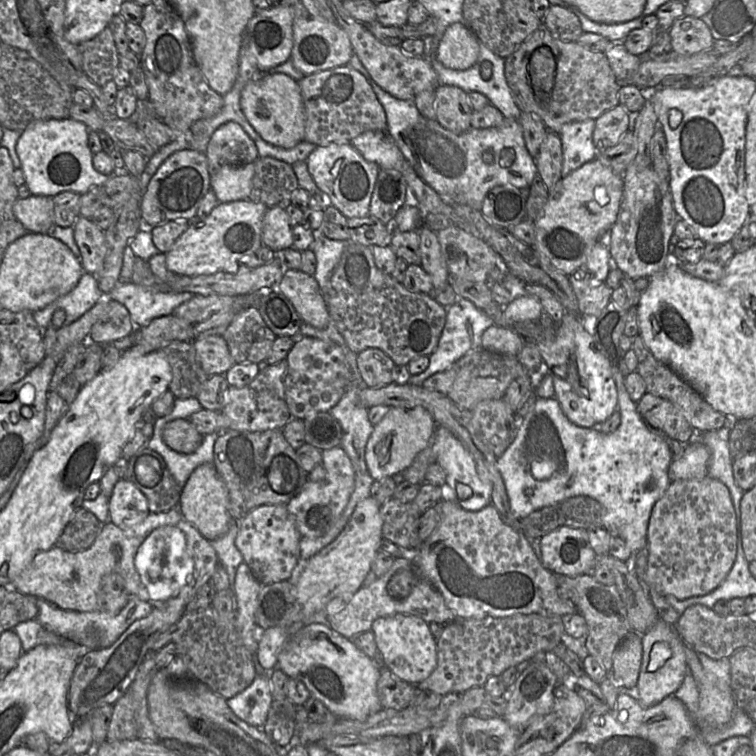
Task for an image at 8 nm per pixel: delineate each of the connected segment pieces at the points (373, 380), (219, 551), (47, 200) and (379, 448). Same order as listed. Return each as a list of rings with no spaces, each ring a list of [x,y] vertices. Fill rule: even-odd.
[[[367,348],[356,355],[359,382],[369,388],[393,383],[394,361],[379,348]]]
[[[233,519],[228,531],[221,537],[211,541],[220,564],[226,570],[230,589],[233,591],[236,571],[241,563],[243,563],[243,556],[238,550],[235,540],[238,533],[238,521]]]
[[[33,195],[18,198],[13,205],[13,214],[29,233],[46,234],[53,226],[54,204],[53,197]]]
[[[391,407],[384,418],[375,425],[366,445],[365,460],[372,478],[377,481],[404,472],[417,454],[430,445],[436,427],[432,415],[422,407]]]

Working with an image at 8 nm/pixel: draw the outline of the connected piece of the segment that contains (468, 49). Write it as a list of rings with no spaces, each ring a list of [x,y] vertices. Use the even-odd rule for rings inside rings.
[[[463,23],[447,27],[438,42],[434,59],[453,70],[469,69],[479,55],[479,40]]]

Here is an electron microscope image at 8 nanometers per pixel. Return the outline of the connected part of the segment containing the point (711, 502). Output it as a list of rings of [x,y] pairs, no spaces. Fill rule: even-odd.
[[[709,476],[673,481],[652,509],[647,548],[649,555],[643,581],[649,589],[681,600],[711,593],[725,580],[737,555],[736,512],[729,489]]]

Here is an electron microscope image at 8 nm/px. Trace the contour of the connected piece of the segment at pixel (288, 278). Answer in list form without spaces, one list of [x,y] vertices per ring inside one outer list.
[[[300,269],[285,270],[276,288],[291,301],[304,323],[318,329],[329,324],[329,310],[313,276]]]

